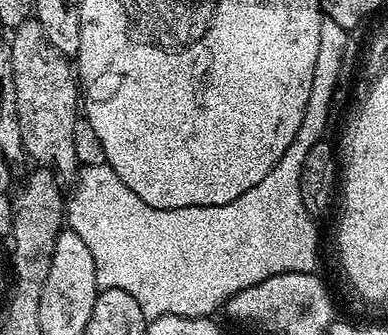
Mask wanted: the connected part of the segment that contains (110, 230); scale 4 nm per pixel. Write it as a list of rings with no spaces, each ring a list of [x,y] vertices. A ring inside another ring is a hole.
[[[323,16],[320,23],[320,51],[316,55],[316,71],[312,74],[312,91],[308,91],[308,107],[304,107],[304,119],[300,123],[300,131],[296,131],[296,139],[292,139],[292,143],[288,143],[288,151],[284,151],[284,155],[280,155],[276,167],[272,167],[272,171],[268,171],[268,175],[264,175],[264,179],[260,179],[260,183],[256,183],[256,187],[244,191],[244,195],[240,195],[240,199],[232,199],[232,203],[224,203],[220,207],[153,209],[148,207],[148,203],[144,203],[144,199],[140,199],[140,195],[136,195],[136,191],[132,191],[122,182],[120,175],[116,175],[116,171],[112,171],[110,165],[84,165],[79,168],[72,181],[74,190],[71,193],[69,190],[68,193],[64,221],[69,232],[80,235],[80,239],[84,239],[84,247],[88,247],[88,252],[92,255],[92,263],[95,264],[96,283],[99,290],[119,289],[120,291],[128,291],[128,295],[132,295],[132,299],[136,299],[136,303],[140,303],[140,307],[148,319],[163,317],[165,313],[168,315],[184,315],[185,317],[210,317],[214,315],[217,309],[219,312],[225,306],[226,301],[232,299],[232,295],[244,291],[244,287],[264,283],[264,279],[268,279],[272,275],[312,273],[319,268],[317,266],[318,229],[314,226],[317,224],[315,218],[311,217],[309,211],[304,207],[304,199],[300,199],[298,188],[300,187],[300,171],[304,167],[304,155],[308,155],[308,151],[312,151],[312,147],[316,142],[323,140],[327,136],[326,124],[330,121],[330,106],[333,106],[336,101],[331,96],[331,90],[335,82],[334,79],[341,75],[346,61],[344,60],[346,57],[346,37],[348,37],[347,29],[340,27],[340,23],[336,23],[331,17]]]

